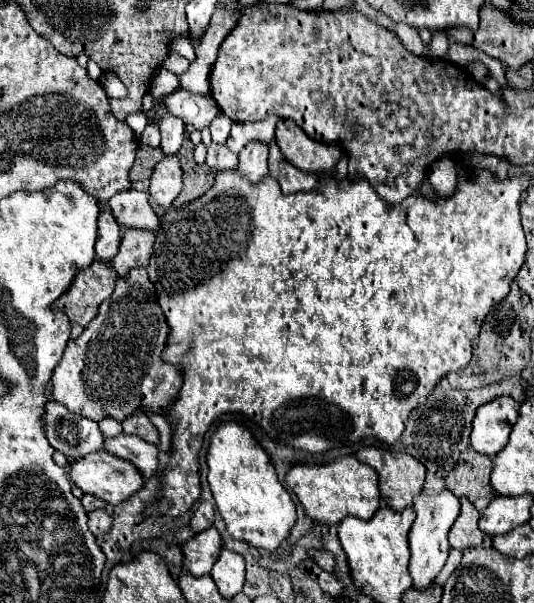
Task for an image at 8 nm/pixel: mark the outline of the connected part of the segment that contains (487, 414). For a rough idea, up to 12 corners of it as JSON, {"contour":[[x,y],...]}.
{"contour":[[498,397],[476,411],[470,447],[494,457],[508,445],[516,401]]}

